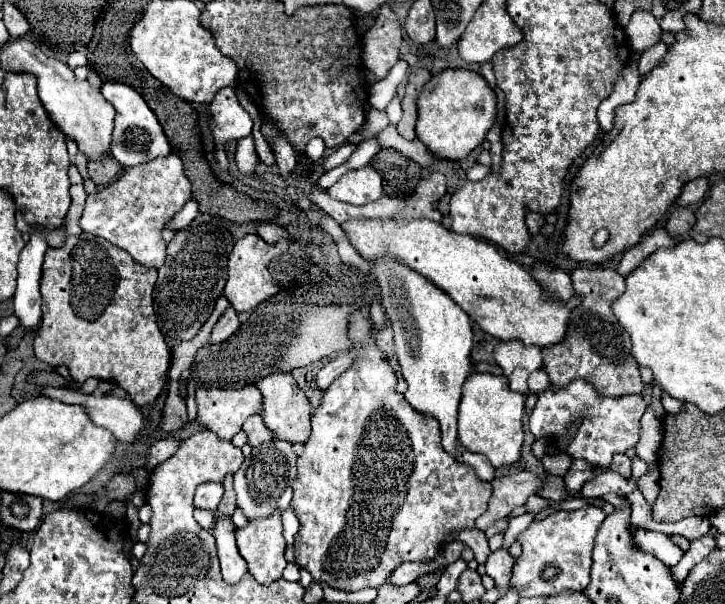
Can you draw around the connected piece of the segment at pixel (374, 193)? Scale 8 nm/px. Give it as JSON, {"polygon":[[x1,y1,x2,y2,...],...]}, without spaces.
{"polygon":[[363,166,359,170,349,170,347,174,343,174,337,184,327,190,327,194,335,200,363,206,383,194,383,180,373,166]]}

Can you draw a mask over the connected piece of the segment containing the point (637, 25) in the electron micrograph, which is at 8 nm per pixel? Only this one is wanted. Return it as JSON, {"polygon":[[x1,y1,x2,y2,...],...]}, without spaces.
{"polygon":[[635,10,629,24,623,28,631,50,635,52,643,52,645,48,653,46,655,42,659,42,661,36,661,28,655,20,655,16,647,10]]}

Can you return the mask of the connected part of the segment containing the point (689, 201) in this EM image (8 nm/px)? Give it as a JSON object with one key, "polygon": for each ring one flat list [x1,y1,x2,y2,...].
{"polygon":[[701,176,697,180,691,180,689,184,683,186,681,190,681,196,677,198,679,204,685,204,685,206,693,206,697,202,701,202,709,192,709,178,707,176]]}

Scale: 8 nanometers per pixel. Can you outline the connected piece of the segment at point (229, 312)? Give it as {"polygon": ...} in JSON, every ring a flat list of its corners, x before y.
{"polygon":[[229,306,225,310,225,314,217,320,213,332,211,332,211,344,219,344,223,340,227,340,235,330,239,328,239,318,237,318,237,312,233,306]]}

